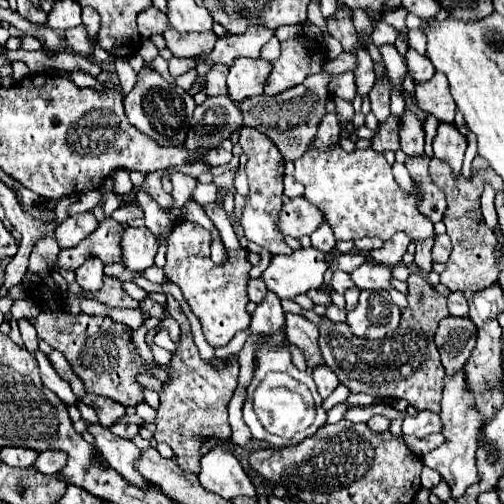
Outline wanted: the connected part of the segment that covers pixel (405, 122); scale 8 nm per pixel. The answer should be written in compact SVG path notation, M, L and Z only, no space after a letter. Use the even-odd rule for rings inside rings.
M407 109L403 111L399 119L401 119L401 151L405 153L407 159L421 157L425 153L423 151L423 145L425 145L423 123Z

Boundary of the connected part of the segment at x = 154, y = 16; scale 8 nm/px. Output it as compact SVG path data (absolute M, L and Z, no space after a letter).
M151 5L137 15L137 25L139 25L141 37L151 37L151 35L163 33L167 29L167 15Z

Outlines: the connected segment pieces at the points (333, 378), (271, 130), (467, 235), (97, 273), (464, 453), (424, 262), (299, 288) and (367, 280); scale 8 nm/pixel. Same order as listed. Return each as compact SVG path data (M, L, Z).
M325 365L313 369L313 379L317 383L317 391L319 391L321 397L329 397L337 389L337 385L339 385L337 375L329 367L325 367Z
M343 51L339 57L325 61L321 65L321 69L323 69L321 73L309 75L297 87L291 87L291 89L277 93L277 95L263 93L263 95L255 95L255 97L249 97L243 101L235 101L235 105L239 107L239 111L243 115L243 127L253 127L253 129L261 131L277 145L283 159L295 161L309 147L313 135L317 133L317 123L321 123L321 119L325 115L325 103L329 99L327 85L329 85L331 77L343 75L347 71L355 71L355 67L357 67L357 55Z
M437 157L431 159L429 173L431 173L433 183L447 195L447 211L445 211L443 223L447 225L447 235L451 237L451 243L453 243L453 251L447 261L447 271L441 273L441 283L445 287L449 287L451 291L461 291L467 299L471 299L475 291L481 291L481 289L493 285L499 277L499 269L497 269L499 241L497 241L495 233L483 223L479 199L481 199L485 183L491 183L495 191L501 191L503 183L495 175L493 169L475 171L471 175L471 179L465 179L463 175L453 177L449 163L445 163L443 159L437 159Z
M87 259L81 267L77 267L77 283L85 291L97 291L103 285L103 263L101 259Z
M459 369L453 375L445 375L443 383L445 387L443 387L443 399L441 399L441 421L443 421L443 435L447 441L441 447L433 449L429 455L425 455L423 463L431 469L437 469L441 477L449 483L451 497L459 499L465 493L465 489L477 483L479 479L477 465L475 465L475 451L479 445L481 431L485 427L485 417L475 407L475 397L467 383L465 369Z
M433 239L417 241L415 245L417 245L417 249L415 249L415 265L417 265L419 269L423 269L425 273L429 273L429 271L431 271L431 265L433 265L433 261L431 261L431 247L433 247Z
M315 247L297 249L291 255L273 257L261 279L267 289L277 293L281 299L293 299L295 295L307 293L309 289L319 289L323 285L329 259L331 253L323 253Z
M367 261L351 273L351 279L359 289L373 289L373 291L389 289L391 287L389 285L391 267L381 267L373 261Z

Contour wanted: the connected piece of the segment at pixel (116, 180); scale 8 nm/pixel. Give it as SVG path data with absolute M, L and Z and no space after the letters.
M125 167L115 169L113 175L111 175L111 181L113 181L113 191L117 195L125 195L125 193L129 193L133 189L131 179L129 179L129 169L125 169Z

